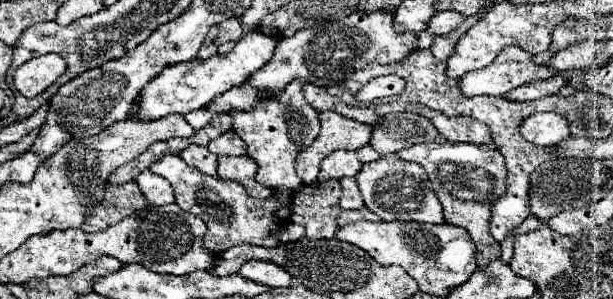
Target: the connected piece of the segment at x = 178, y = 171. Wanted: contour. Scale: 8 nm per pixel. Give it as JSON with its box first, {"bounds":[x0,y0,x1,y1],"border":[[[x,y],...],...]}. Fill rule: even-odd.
{"bounds":[149,155,281,255],"border":[[[165,155],[161,161],[149,165],[149,171],[155,175],[165,177],[173,191],[175,203],[197,217],[201,217],[207,225],[207,233],[203,243],[209,251],[221,255],[225,249],[231,249],[241,243],[261,245],[261,247],[277,247],[279,245],[279,225],[273,217],[277,209],[281,209],[281,201],[273,195],[267,199],[253,199],[245,193],[245,187],[237,181],[225,181],[219,177],[209,177],[199,169],[187,165],[179,155]]]}

